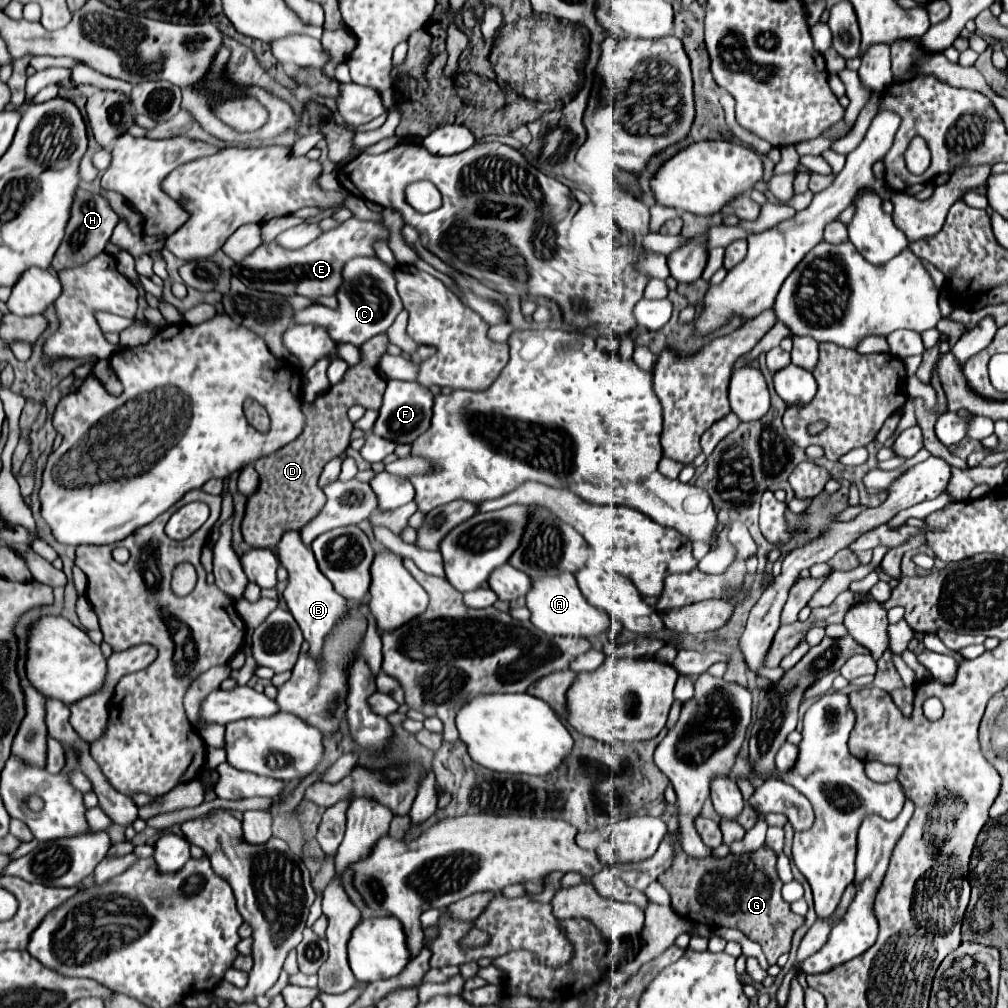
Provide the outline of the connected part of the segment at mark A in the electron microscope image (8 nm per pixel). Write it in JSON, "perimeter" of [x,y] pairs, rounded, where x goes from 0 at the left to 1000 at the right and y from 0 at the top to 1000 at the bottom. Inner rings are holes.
{"perimeter":[[[556,568],[554,572],[542,572],[530,576],[530,584],[522,590],[522,602],[526,604],[526,616],[542,630],[556,630],[556,632],[579,632],[583,636],[591,636],[595,630],[609,624],[607,612],[597,608],[595,604],[587,602],[581,592],[577,590],[571,574],[567,568]]]}

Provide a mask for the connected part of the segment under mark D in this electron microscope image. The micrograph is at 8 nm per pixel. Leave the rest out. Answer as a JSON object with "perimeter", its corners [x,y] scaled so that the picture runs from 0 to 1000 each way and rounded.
{"perimeter":[[[373,332],[371,336],[363,338],[359,342],[359,350],[363,350],[363,354],[359,354],[359,360],[347,364],[347,370],[339,382],[327,384],[310,400],[300,400],[304,420],[296,436],[288,438],[266,453],[258,453],[252,459],[252,465],[258,469],[258,483],[246,493],[244,513],[240,517],[240,531],[248,543],[274,543],[282,529],[298,527],[319,507],[323,493],[315,483],[315,475],[323,457],[341,449],[347,441],[347,430],[351,428],[351,422],[345,416],[345,406],[353,400],[379,400],[383,378],[373,368],[375,354],[383,350],[383,340],[383,332]]]}

